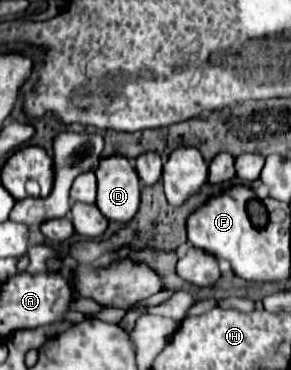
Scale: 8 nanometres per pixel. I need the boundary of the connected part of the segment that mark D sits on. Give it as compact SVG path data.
M107 157L99 161L97 175L97 207L117 223L129 223L139 211L141 183L133 161L125 157Z

